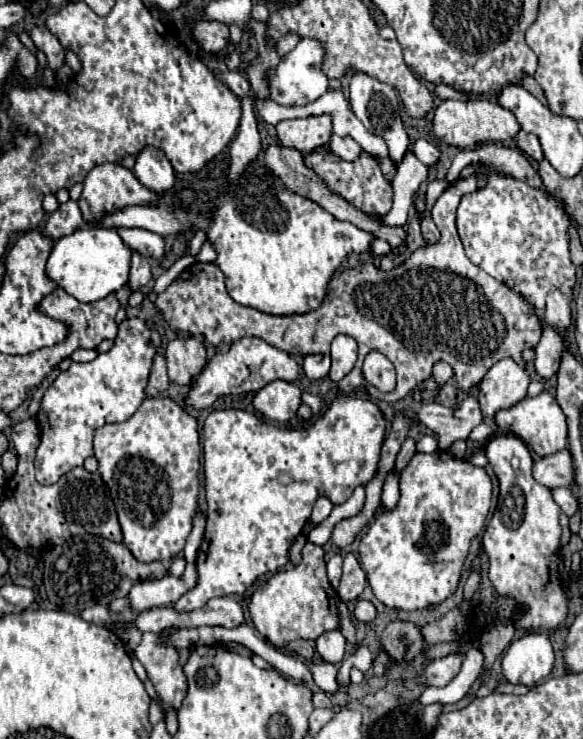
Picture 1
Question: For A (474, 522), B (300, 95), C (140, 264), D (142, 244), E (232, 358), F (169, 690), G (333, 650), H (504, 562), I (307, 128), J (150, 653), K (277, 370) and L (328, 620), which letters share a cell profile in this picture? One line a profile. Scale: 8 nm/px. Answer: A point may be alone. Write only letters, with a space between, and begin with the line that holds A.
A
B
C
D
E K
F J
G
H
I
L

